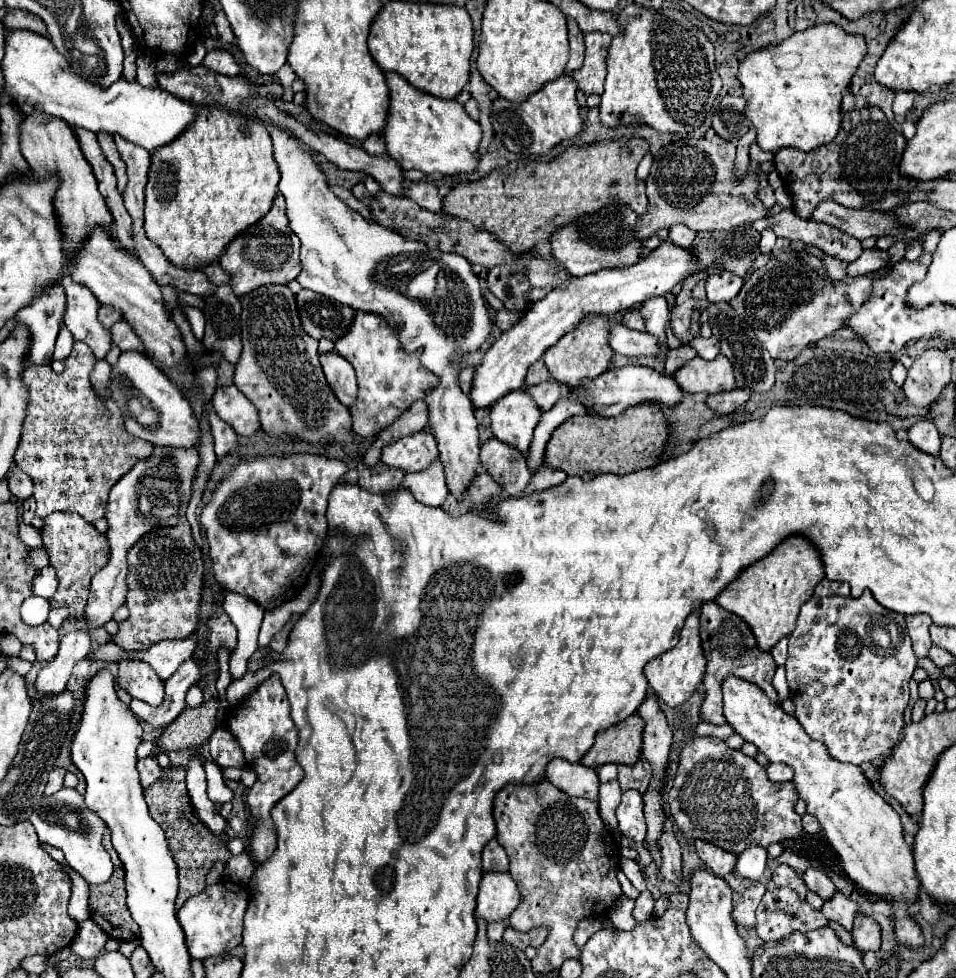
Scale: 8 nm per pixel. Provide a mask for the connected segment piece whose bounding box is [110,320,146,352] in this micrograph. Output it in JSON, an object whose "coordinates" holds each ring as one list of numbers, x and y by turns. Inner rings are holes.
{"coordinates":[[120,320,116,322,112,328,110,328,110,334,112,334,112,340,118,344,118,348,124,352,124,350,138,350,138,352,146,352,140,338,136,338,136,332,132,332,132,328,128,326,128,322]]}

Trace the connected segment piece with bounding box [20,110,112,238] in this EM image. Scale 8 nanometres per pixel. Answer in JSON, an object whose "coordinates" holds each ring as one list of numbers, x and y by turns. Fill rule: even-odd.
{"coordinates":[[36,110,26,114,20,124,20,148,22,156,28,160,30,168,36,170,36,174,44,174,44,170,60,174,62,186,56,194,56,210,60,210,60,222,68,226,68,238,84,238,84,234,88,234,88,222,100,222,100,226,108,228,112,226,112,216,104,196,98,190,92,166,84,158,78,138,68,122]]}

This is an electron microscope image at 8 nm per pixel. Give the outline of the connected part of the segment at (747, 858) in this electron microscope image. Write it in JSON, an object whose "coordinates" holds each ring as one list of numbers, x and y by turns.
{"coordinates":[[750,846,744,850,744,854,738,856,734,872,744,878,744,880,760,880,766,868,766,848,760,846]]}

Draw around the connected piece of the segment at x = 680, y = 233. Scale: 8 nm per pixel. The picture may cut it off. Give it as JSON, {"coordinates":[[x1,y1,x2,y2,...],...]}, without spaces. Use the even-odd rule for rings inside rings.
{"coordinates":[[684,224,672,226,670,228,670,236,668,236,670,242,674,242,676,246,684,246,684,248,692,246,694,238,696,238,696,232,694,230,688,230,688,226,684,226]]}

